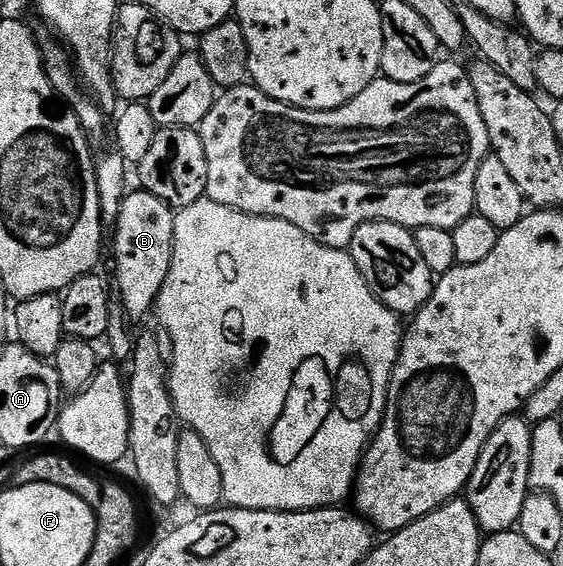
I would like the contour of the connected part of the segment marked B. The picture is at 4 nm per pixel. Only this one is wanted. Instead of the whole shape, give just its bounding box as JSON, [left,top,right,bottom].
[113,188,176,319]

